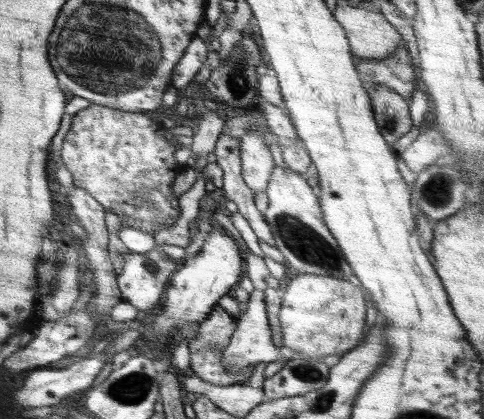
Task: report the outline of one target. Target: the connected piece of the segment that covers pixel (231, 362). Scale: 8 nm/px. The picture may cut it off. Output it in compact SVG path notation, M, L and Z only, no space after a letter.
M253 290L247 303L247 310L237 318L237 327L231 335L229 344L223 349L221 361L229 372L243 372L249 366L255 367L258 363L264 361L287 361L291 355L281 348L277 348L271 340L271 328L267 320L267 306L265 306L265 292Z

